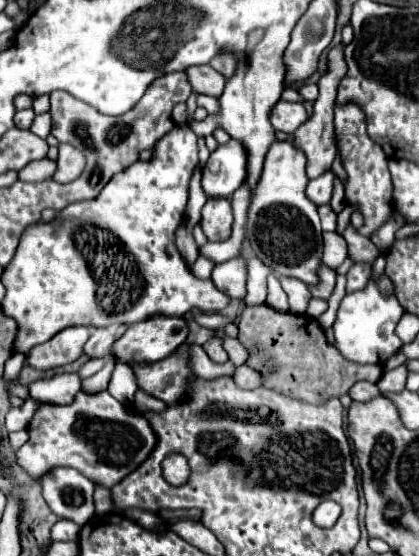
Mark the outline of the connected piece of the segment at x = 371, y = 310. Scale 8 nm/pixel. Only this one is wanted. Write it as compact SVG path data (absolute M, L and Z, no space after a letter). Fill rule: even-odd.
M373 282L361 290L361 292L351 292L345 294L341 300L337 320L333 324L333 332L337 338L337 350L343 354L343 358L359 364L383 364L389 356L399 352L403 346L401 338L395 334L395 326L399 318L403 316L401 304L397 298L385 298Z

